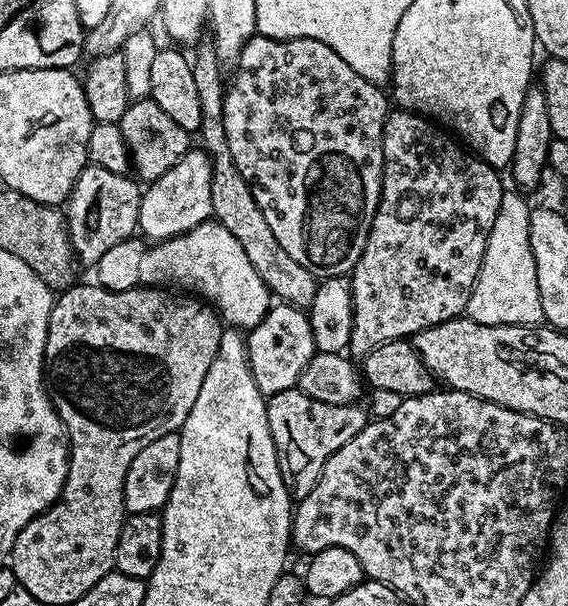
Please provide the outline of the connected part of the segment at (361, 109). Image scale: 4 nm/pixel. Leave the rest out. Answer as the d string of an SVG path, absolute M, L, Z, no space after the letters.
M255 34L242 50L237 64L233 65L234 77L229 77L225 85L223 98L224 131L228 138L228 147L232 152L232 160L237 170L243 175L244 181L251 188L252 197L260 206L269 229L276 234L280 245L301 266L319 277L346 276L354 269L364 246L368 242L368 230L372 226L372 218L378 209L378 199L382 189L382 135L388 115L386 96L381 87L356 74L332 46L324 46L324 42L316 42L312 38L296 38L295 40L273 40L267 36Z

